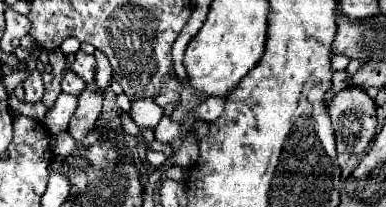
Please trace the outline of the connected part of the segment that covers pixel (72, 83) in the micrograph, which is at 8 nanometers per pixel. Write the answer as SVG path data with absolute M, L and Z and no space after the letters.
M65 71L61 87L69 95L79 95L85 89L85 81L81 81L81 77L77 77L73 71Z

